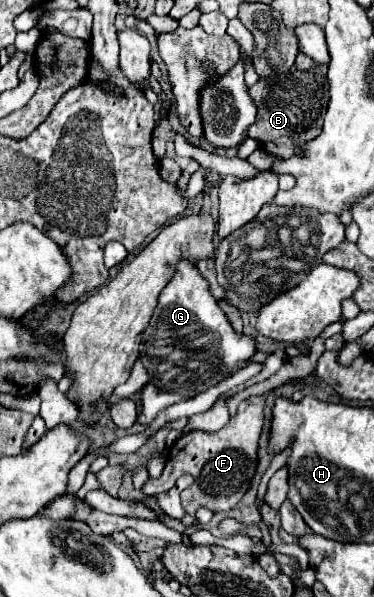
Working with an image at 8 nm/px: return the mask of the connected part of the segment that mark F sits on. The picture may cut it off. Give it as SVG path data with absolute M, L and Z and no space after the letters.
M265 394L247 398L237 408L237 418L231 420L219 432L191 430L183 434L169 450L169 458L165 462L163 474L157 480L147 480L143 492L153 496L159 492L167 492L173 488L175 480L183 474L193 476L193 484L181 492L185 514L195 516L197 508L209 508L211 512L227 512L233 510L245 496L251 486L251 480L257 470L257 450L259 438L265 424Z

